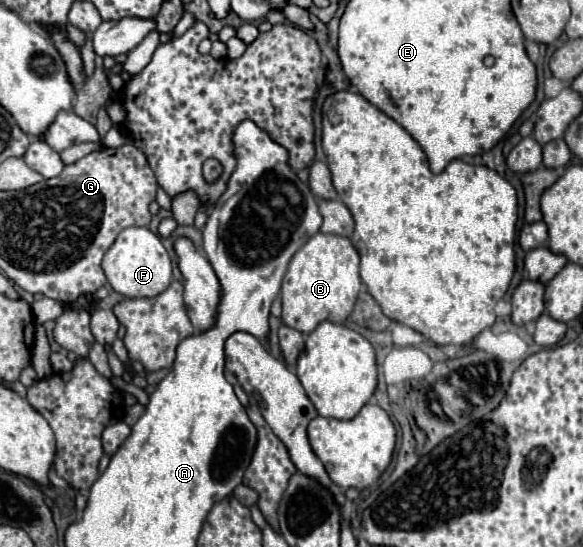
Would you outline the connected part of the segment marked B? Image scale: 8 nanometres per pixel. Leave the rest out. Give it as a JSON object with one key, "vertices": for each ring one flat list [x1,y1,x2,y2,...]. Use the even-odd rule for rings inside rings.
{"vertices":[[317,232,291,258,281,286,283,322,303,334,315,330,321,322,345,322,361,290,359,254,351,240,337,234]]}

